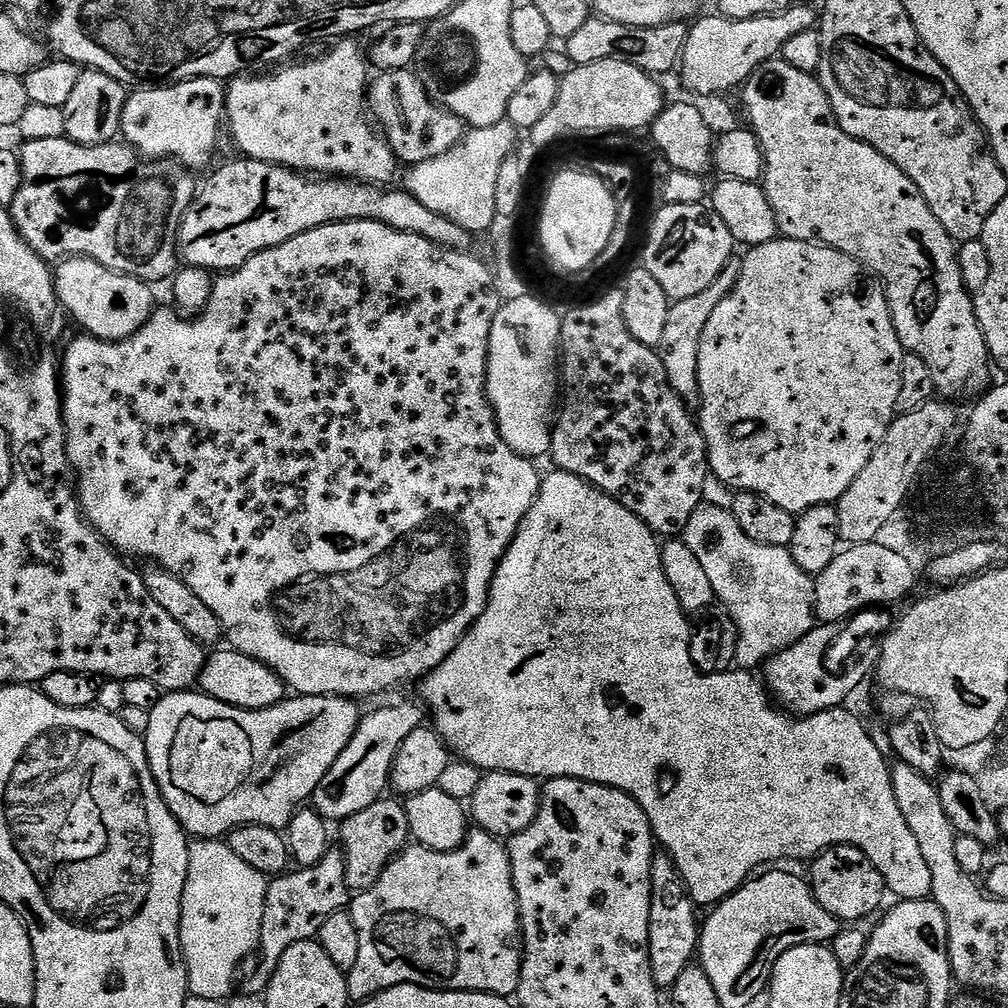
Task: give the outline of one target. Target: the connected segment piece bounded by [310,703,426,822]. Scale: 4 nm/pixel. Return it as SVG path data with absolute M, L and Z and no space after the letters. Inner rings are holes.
M419 703L392 704L389 708L380 708L361 719L356 728L354 738L338 754L334 766L318 782L312 791L311 807L315 808L319 816L329 822L343 822L354 814L366 810L366 806L374 806L389 791L392 778L392 763L406 738L421 727L426 720L426 712ZM336 820L336 821L335 821Z

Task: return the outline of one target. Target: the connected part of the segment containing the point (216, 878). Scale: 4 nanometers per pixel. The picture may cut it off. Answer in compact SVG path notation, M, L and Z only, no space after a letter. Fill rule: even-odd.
M196 838L189 843L188 846L188 877L186 878L186 886L182 894L182 906L180 907L180 945L182 946L182 954L186 962L186 970L188 971L188 991L193 997L196 996L200 1000L224 1000L232 992L232 987L237 987L238 977L242 972L242 965L249 959L248 956L257 951L260 946L260 931L262 930L262 914L266 906L266 890L268 889L269 877L262 875L258 870L254 870L254 866L250 866L242 858L238 858L238 854L234 854L234 850L230 850L230 846L223 839L206 840Z

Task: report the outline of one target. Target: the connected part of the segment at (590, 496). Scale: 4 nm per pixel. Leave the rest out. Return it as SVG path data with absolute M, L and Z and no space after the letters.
M552 470L552 473L545 475L540 481L540 489L536 495L535 502L530 506L530 510L526 514L526 518L522 518L520 529L517 530L516 536L512 539L512 545L506 550L504 557L500 559L500 564L496 567L496 576L492 579L492 585L488 591L488 605L484 607L484 612L474 622L474 626L465 636L458 642L456 649L446 658L446 662L442 662L442 666L438 666L427 676L423 677L424 684L424 700L427 711L430 713L431 723L434 725L436 733L444 739L445 744L459 759L470 762L474 767L484 772L513 772L514 774L522 774L523 776L531 776L533 778L541 778L545 781L557 780L563 776L569 776L575 780L585 780L591 784L601 784L602 786L610 786L622 790L626 794L630 794L630 798L634 798L634 802L638 802L638 806L642 806L642 810L646 814L646 818L652 827L653 837L662 843L663 851L671 856L673 862L678 866L678 870L682 874L682 878L686 882L688 892L692 895L692 902L697 906L715 906L726 897L737 892L742 885L757 870L763 869L765 866L772 866L775 860L784 860L789 856L792 860L811 861L828 848L837 848L840 844L849 844L855 848L861 848L870 858L870 862L874 862L874 866L878 870L878 874L882 874L887 891L896 895L900 900L927 900L932 895L932 883L930 882L930 869L926 867L926 862L922 858L922 849L918 846L918 841L914 838L914 833L910 830L910 826L906 826L906 818L902 818L902 810L898 810L898 798L894 798L894 786L892 785L892 769L889 761L885 756L878 752L878 749L870 734L862 726L857 713L855 711L847 712L847 707L841 706L831 708L825 712L819 712L813 716L801 716L793 719L787 711L781 710L774 703L763 679L756 674L736 674L740 676L732 676L733 674L705 674L697 668L692 661L692 634L693 625L688 625L690 620L689 613L682 610L682 606L678 602L678 598L674 598L674 590L670 586L670 582L666 578L666 570L662 566L662 554L660 549L661 541L655 532L646 527L642 521L635 516L630 510L626 510L626 506L622 506L613 496L608 496L601 492L591 484L589 480L583 480L580 476L575 476L569 472Z

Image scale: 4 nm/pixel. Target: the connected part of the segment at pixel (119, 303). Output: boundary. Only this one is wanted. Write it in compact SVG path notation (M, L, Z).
M69 256L54 268L56 298L61 309L81 324L83 331L100 340L125 340L149 320L154 311L147 283L125 272L115 272L85 256Z

